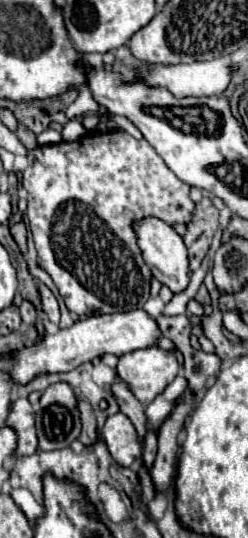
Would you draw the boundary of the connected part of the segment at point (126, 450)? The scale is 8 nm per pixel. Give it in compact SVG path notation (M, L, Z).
M123 413L109 415L105 425L103 425L101 435L107 443L107 449L109 449L111 457L119 465L131 467L131 463L141 457L141 445L137 441L135 427L129 421L129 417L125 417Z

